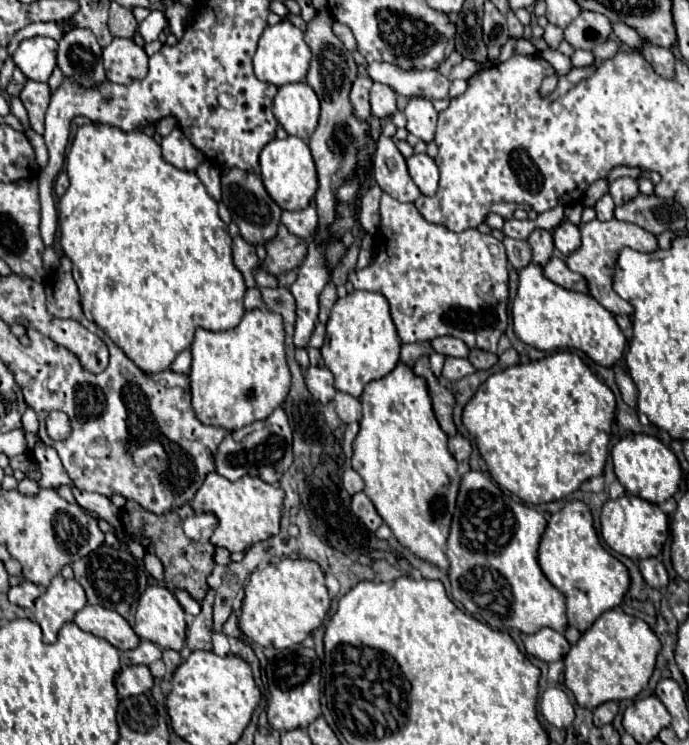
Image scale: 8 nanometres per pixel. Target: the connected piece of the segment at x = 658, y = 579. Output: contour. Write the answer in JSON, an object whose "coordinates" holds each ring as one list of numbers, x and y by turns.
{"coordinates":[[656,556,656,558,646,558,646,560,640,560,638,562,638,568,644,576,644,580,652,586,652,588,662,588,668,584,668,574,666,574,666,568,662,564,662,560]]}

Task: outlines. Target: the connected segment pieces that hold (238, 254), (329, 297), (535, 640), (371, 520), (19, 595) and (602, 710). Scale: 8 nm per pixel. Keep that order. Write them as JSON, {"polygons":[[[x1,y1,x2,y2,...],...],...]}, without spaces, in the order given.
{"polygons":[[[236,236,236,238,234,238,232,252,234,252,234,264,236,264,236,268,242,272,244,280,246,280,246,286,248,286,248,288,254,288,254,286,256,286,254,270,256,270,256,266,258,266,256,248,250,246,250,244,246,244,240,236]],[[328,282,326,286,324,286,324,290,322,290,322,294,320,294,320,322,322,324,326,324,326,320,328,320,328,316,330,316,330,308,334,306,334,300,336,300,338,296,336,296,336,286,332,284,332,282]],[[540,628,540,632,524,634,522,642,524,642,524,648,530,656,540,658,544,662,562,660,570,648,566,638,552,628]],[[364,492,352,496,352,512,370,532,375,532,376,528,382,524,380,514,376,512,374,504,368,500,368,496]],[[22,580,18,586,12,586,8,592,8,598,12,604,22,608,34,608,34,600,40,596,40,588,28,580]],[[604,702,600,704,596,710,594,710,594,724,596,726,604,726,604,724,610,724,614,720,618,712,618,704,616,702]]]}

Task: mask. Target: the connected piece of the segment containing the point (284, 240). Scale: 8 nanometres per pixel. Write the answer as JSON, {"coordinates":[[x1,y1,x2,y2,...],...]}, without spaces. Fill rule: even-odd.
{"coordinates":[[280,226,274,240,266,244,264,268,274,276,282,276,302,264,302,260,306,258,306,250,308,248,302,238,290,234,284,226]]}

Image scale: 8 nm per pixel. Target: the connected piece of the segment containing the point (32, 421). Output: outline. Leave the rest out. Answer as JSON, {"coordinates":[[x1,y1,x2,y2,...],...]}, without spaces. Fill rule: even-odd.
{"coordinates":[[28,406,26,412,22,414,22,426,24,426,24,430,30,432,30,434,36,434,36,432,38,432,38,418,36,418,36,412,34,412,30,406]]}

